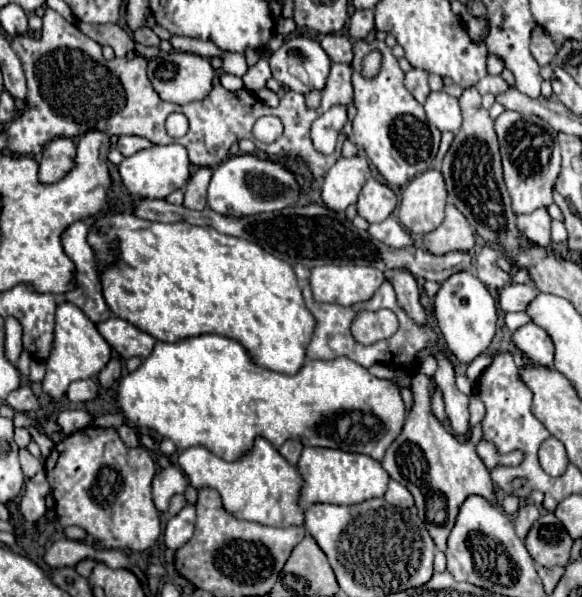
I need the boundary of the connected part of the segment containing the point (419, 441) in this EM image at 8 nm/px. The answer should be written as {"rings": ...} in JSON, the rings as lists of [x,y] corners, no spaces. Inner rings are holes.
{"rings":[[[416,372],[412,376],[414,406],[410,410],[410,416],[400,436],[386,450],[382,468],[390,474],[390,478],[404,484],[412,492],[418,508],[418,516],[424,518],[424,524],[436,548],[446,550],[446,538],[454,526],[460,504],[470,494],[480,494],[486,500],[496,502],[496,490],[488,468],[476,454],[476,445],[482,437],[481,424],[473,428],[469,441],[464,444],[458,442],[450,432],[446,432],[446,428],[430,412],[430,394],[434,390],[436,390],[436,382],[430,376],[422,372]]]}

